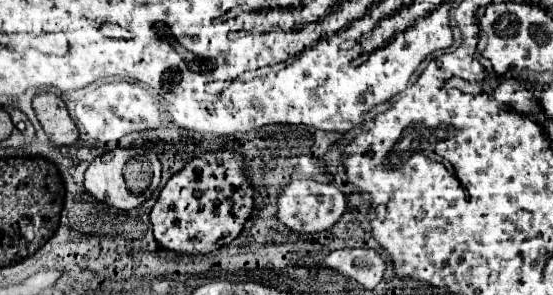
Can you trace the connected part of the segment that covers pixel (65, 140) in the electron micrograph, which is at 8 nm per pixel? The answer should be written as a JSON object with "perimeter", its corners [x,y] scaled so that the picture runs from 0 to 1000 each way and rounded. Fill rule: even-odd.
{"perimeter":[[[71,319],[60,332],[60,373],[67,386],[67,407],[74,414],[81,454],[89,475],[103,495],[128,495],[139,468],[139,427],[128,414],[125,380],[118,366],[118,346],[96,319]]]}

